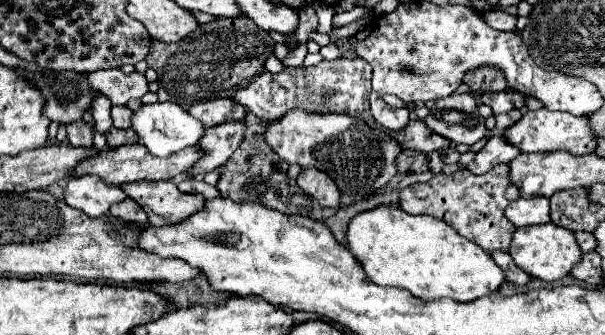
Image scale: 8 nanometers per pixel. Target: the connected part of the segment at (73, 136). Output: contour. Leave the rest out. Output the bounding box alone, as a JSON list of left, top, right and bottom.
[66,120,94,148]

